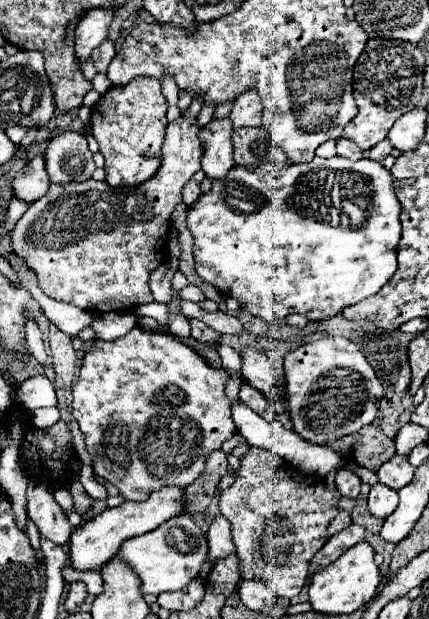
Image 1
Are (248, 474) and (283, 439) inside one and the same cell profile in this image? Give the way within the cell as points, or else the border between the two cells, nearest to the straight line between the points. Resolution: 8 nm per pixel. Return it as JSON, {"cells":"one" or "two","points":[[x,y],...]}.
{"cells":"two","points":[[250,446],[272,451],[272,454],[278,455],[284,462],[290,463],[296,470],[302,471],[305,475],[312,475],[314,478],[324,478]]}

